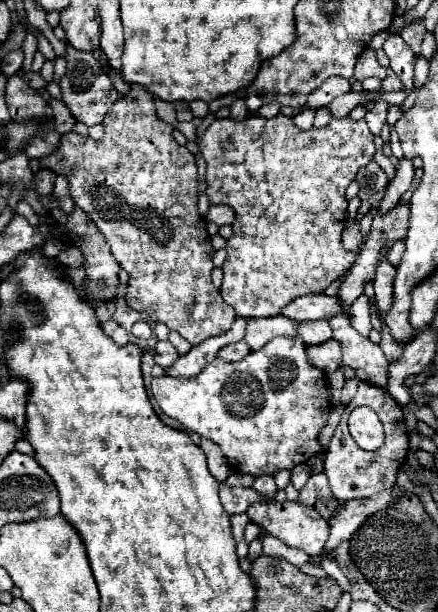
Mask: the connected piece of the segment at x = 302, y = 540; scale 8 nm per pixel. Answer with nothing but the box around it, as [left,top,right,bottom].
[246,502,328,558]

